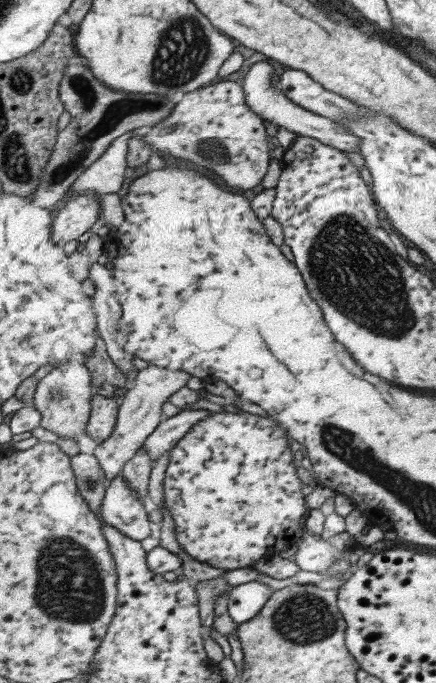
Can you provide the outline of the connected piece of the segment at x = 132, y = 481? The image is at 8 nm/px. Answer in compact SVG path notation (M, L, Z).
M141 446L133 452L133 456L123 464L123 468L120 470L123 480L129 484L129 488L133 488L135 496L139 499L148 495L147 484L151 467L151 460Z

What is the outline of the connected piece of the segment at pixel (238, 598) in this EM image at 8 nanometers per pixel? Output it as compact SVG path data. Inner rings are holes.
M250 581L232 587L228 592L226 602L231 621L238 626L256 616L271 593L269 586L258 581Z

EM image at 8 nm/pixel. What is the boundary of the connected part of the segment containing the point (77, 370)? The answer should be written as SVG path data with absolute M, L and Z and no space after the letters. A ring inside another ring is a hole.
M79 359L67 361L53 367L35 386L32 407L41 414L39 429L53 431L61 438L72 438L77 442L79 434L85 434L85 423L90 414L90 400L93 386L89 371Z

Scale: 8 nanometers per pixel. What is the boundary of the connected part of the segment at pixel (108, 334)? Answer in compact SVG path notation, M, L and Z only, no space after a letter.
M91 264L88 271L88 279L93 282L95 291L90 296L97 316L97 331L100 338L105 343L106 353L111 362L121 369L121 373L125 375L127 387L131 387L137 371L133 369L132 356L127 354L121 348L121 338L117 334L117 323L119 323L119 315L121 308L115 298L115 290L111 276L108 270L105 270L99 264Z

